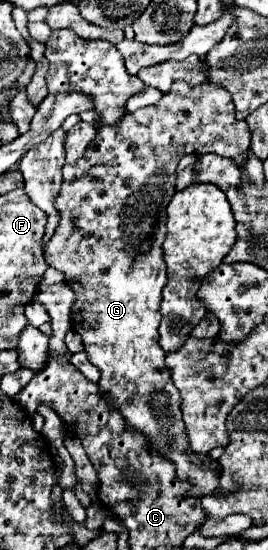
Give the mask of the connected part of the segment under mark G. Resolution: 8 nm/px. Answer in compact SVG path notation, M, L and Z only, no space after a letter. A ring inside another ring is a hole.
M177 80L173 88L151 108L127 112L123 120L103 124L103 128L97 130L97 138L87 146L85 154L75 164L63 166L63 184L55 200L61 222L45 250L47 264L65 272L65 282L69 282L77 294L77 302L73 304L73 328L81 334L89 360L101 370L101 390L111 396L113 406L121 412L127 424L149 438L153 450L175 462L179 480L189 480L193 484L193 490L187 496L195 498L221 496L215 494L219 474L209 466L197 468L189 462L193 452L189 448L181 418L181 396L173 386L171 372L165 366L165 352L159 346L157 328L161 322L161 290L167 284L167 268L161 250L167 234L165 210L175 194L177 164L185 154L201 156L215 152L241 162L249 144L247 122L239 122L235 118L235 106L225 88L211 82L191 88L183 80Z

